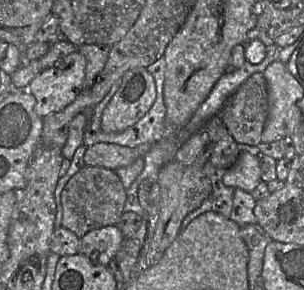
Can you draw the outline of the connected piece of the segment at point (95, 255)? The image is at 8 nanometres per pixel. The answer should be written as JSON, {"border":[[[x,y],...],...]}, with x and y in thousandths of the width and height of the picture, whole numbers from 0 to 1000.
{"border":[[[382,776],[309,790],[263,821],[260,872],[309,910],[352,921],[395,866],[408,828],[411,814]]]}

